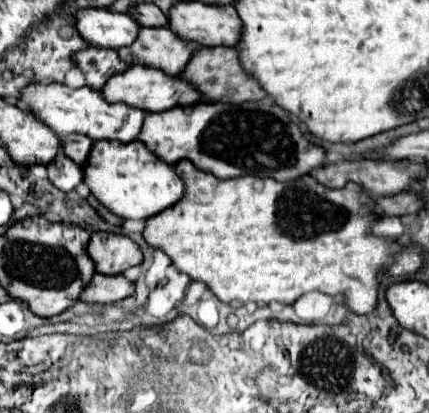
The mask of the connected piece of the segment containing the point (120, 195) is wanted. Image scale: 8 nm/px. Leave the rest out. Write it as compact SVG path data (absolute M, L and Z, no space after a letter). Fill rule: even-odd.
M97 140L85 166L87 184L95 198L121 218L151 218L173 206L185 196L185 182L177 176L175 166L159 160L141 140L121 144Z

